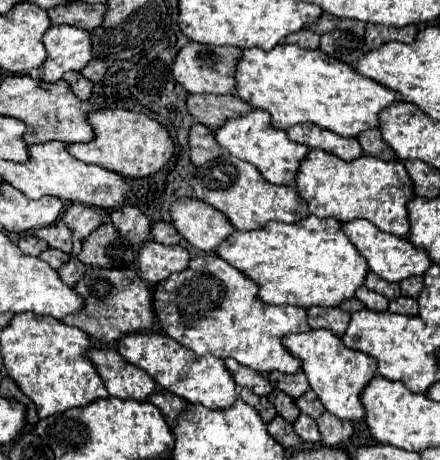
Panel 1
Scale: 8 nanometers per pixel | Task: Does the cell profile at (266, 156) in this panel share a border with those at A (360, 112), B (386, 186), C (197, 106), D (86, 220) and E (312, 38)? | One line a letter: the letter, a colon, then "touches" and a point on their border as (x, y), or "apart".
A: touches (269, 119)
B: touches (298, 166)
C: touches (232, 117)
D: apart
E: apart

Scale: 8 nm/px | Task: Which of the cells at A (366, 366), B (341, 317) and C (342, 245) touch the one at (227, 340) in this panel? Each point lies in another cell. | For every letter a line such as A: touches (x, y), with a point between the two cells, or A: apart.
A: touches (287, 348)
B: touches (306, 319)
C: touches (256, 285)

